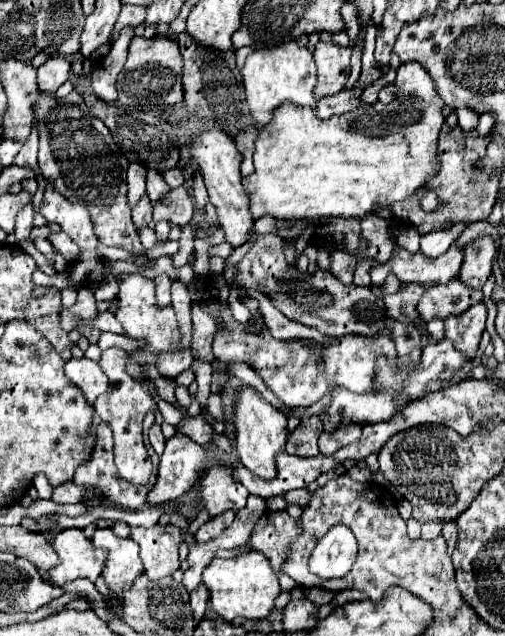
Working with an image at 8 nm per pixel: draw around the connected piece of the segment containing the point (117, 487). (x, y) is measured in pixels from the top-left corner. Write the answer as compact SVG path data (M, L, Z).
M100 423L98 425L98 433L96 433L96 447L94 447L94 453L90 453L90 461L86 461L86 465L80 465L78 467L78 473L74 475L74 483L78 487L92 487L92 489L98 489L100 491L100 497L106 499L108 503L120 507L120 509L130 509L130 511L138 511L146 505L146 493L149 493L150 489L155 484L156 472L159 466L159 456L155 453L153 448L147 446L149 457L152 461L155 472L152 475L152 479L146 485L142 487L134 487L126 481L122 481L118 475L116 475L116 465L114 465L114 459L112 459L112 431L108 429L106 423Z

